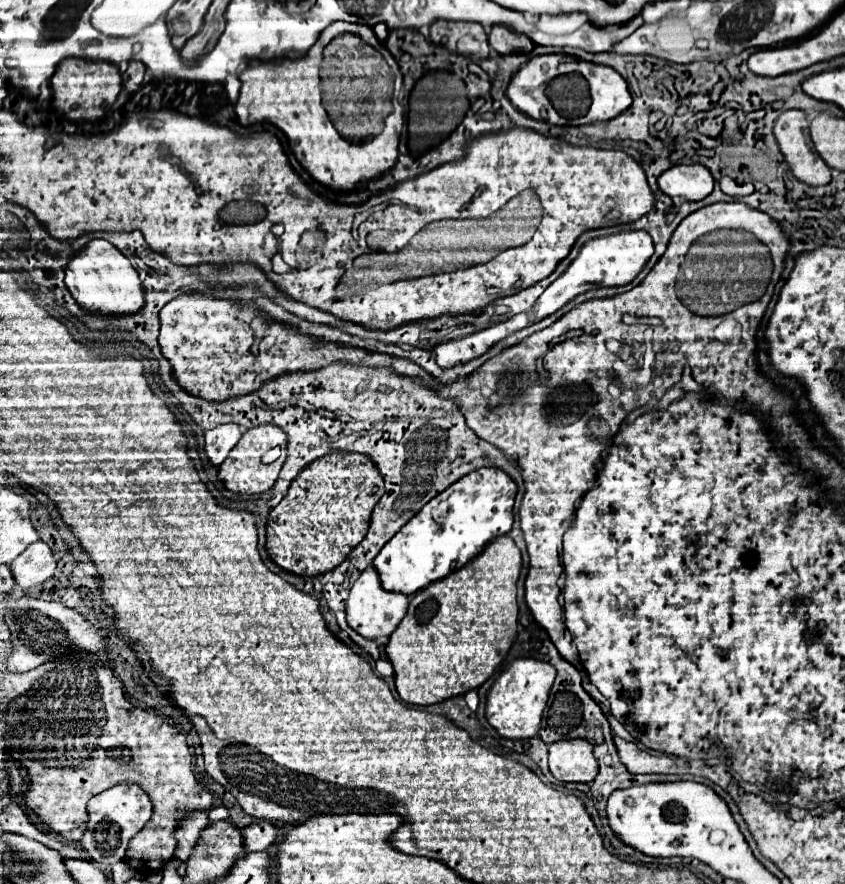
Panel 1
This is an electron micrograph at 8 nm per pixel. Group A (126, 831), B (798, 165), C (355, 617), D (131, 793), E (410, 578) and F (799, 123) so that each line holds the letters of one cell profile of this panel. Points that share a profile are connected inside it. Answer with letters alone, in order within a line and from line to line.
A D
B F
C
E

